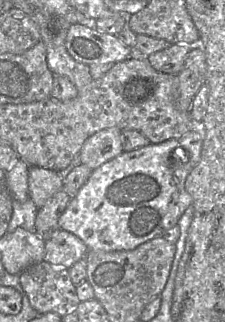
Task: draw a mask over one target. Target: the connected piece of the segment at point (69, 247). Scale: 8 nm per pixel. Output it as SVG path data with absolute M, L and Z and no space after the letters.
M58 229L45 240L44 261L58 267L70 268L77 261L85 259L88 251L79 237Z

